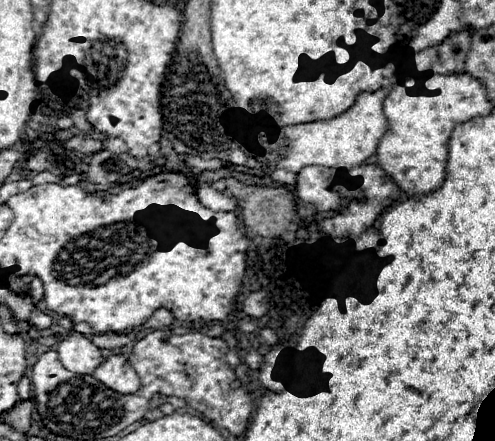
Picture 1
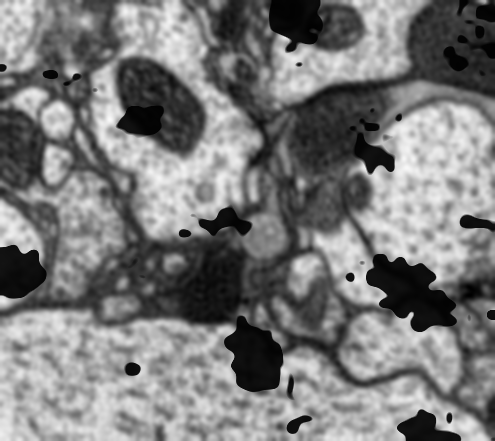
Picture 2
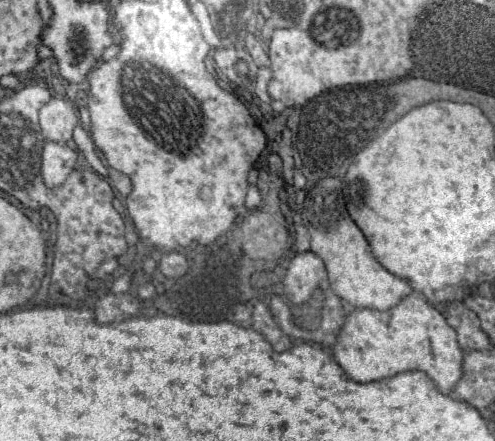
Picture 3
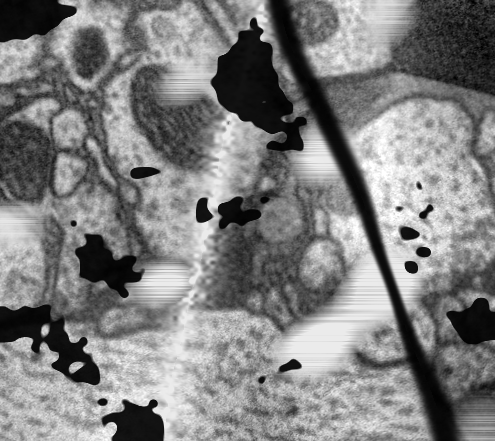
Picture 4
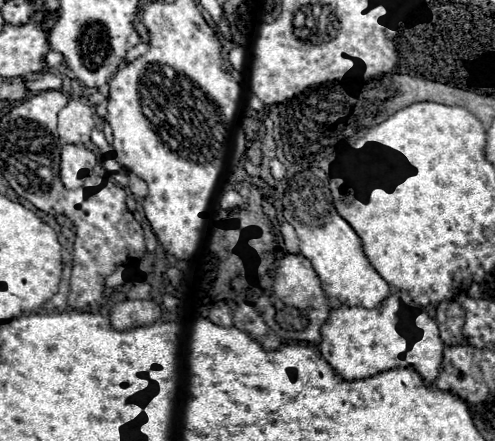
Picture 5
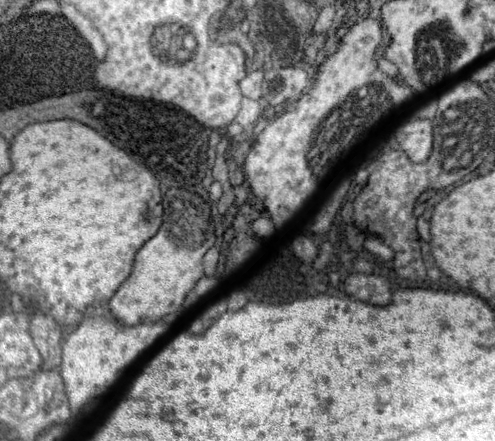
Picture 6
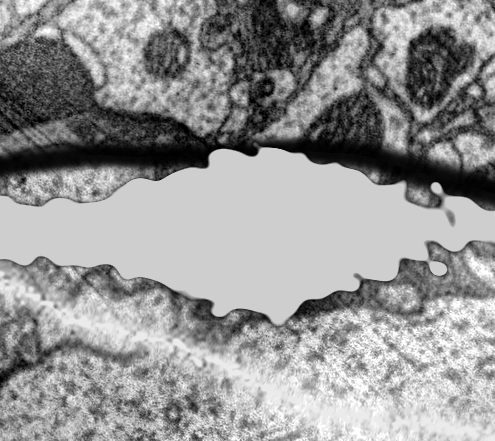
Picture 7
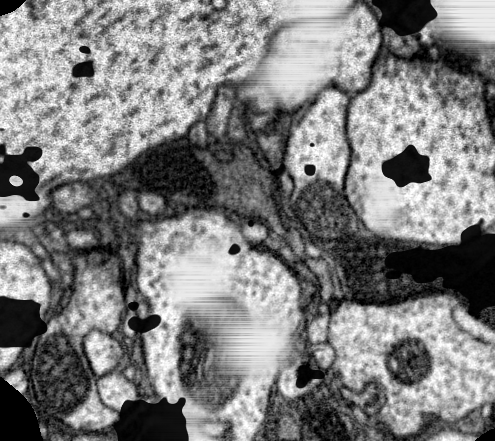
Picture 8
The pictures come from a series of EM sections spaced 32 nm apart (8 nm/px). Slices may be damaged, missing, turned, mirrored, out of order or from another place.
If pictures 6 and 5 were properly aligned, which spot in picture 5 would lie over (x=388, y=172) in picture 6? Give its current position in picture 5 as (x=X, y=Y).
(x=103, y=200)

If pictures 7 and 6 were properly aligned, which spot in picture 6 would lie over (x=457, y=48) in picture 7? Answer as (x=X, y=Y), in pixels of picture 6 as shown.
(x=459, y=34)

